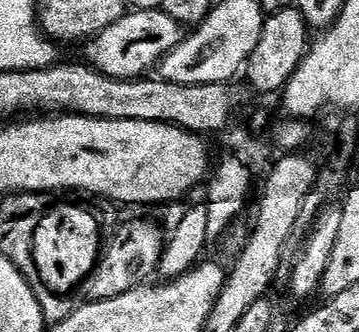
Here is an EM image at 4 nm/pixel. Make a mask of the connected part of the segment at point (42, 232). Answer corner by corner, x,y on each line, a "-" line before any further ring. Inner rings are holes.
71,203
52,204
36,229
33,256
43,283
58,295
69,295
76,286
82,286
94,270
102,247
99,223
89,210

